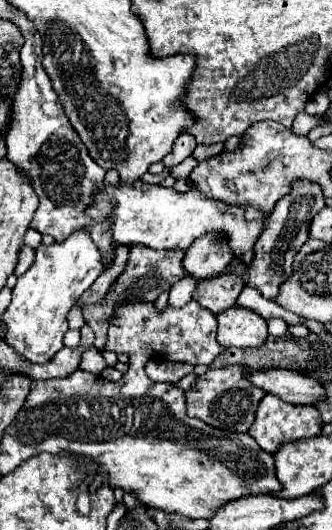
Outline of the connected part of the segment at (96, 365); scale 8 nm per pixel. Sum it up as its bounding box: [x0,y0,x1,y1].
[79,347,107,375]

